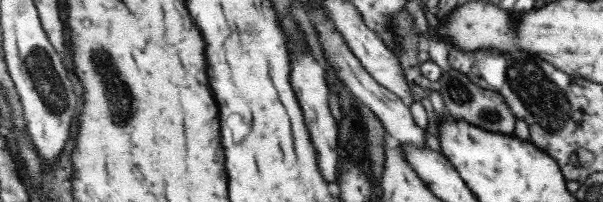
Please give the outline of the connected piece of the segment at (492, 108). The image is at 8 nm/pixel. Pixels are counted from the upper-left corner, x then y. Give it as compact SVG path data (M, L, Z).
M452 69L452 71L443 72L442 77L436 82L438 92L444 100L447 113L454 118L462 118L466 122L475 125L478 128L488 130L489 132L500 132L513 135L515 130L515 117L510 110L505 98L500 93L492 92L488 89L482 89L472 80L466 77L466 74Z

